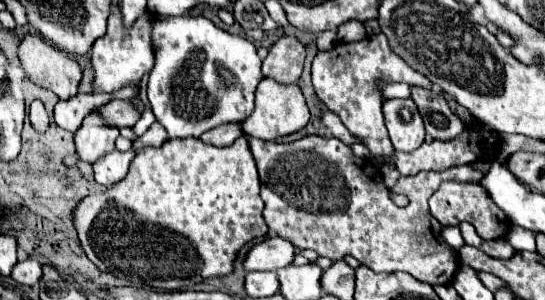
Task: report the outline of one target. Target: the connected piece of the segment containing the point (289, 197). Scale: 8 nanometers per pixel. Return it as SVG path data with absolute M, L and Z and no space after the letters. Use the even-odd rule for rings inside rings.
M316 134L304 136L292 144L276 144L258 138L248 138L252 156L260 174L260 196L264 200L264 220L272 232L292 242L296 248L310 248L320 256L340 260L344 254L352 254L360 264L374 272L408 272L428 284L450 284L458 264L452 256L452 248L440 238L440 222L436 222L428 210L428 198L446 180L454 182L478 182L484 174L470 166L456 166L444 172L420 172L414 176L400 176L394 188L388 188L380 170L370 162L356 158L350 148L338 138L322 138ZM392 194L404 194L408 206L400 208L392 202Z

